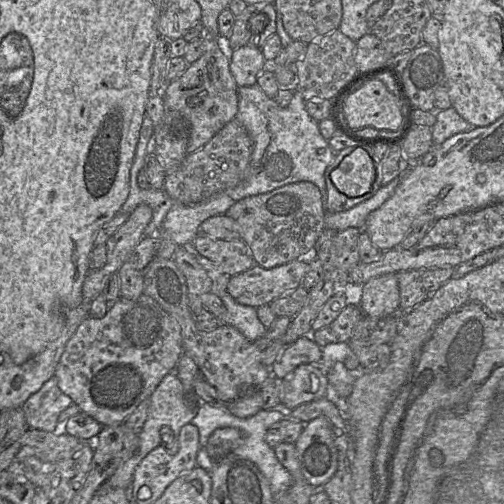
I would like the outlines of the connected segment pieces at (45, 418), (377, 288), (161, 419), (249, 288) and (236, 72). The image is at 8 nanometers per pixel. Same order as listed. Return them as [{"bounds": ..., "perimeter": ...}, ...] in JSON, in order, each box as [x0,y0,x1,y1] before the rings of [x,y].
[{"bounds":[22,379,72,434],"perimeter":[[[49,379],[22,406],[28,429],[54,434],[59,415],[72,404],[72,399],[58,387],[57,380]]]},{"bounds":[360,273,400,318],"perimeter":[[[396,273],[370,279],[363,285],[360,309],[363,315],[383,318],[394,314],[400,306],[400,291]]]},{"bounds":[108,372,198,489],"perimeter":[[[175,372],[167,374],[150,397],[148,415],[143,429],[139,433],[137,452],[115,471],[108,479],[108,484],[111,487],[129,489],[136,467],[150,451],[157,447],[163,447],[170,455],[175,455],[178,452],[180,429],[185,424],[191,424],[192,419],[198,412],[198,406],[197,400],[186,393]]]},{"bounds":[227,259,308,308],"perimeter":[[[298,259],[270,269],[255,264],[247,271],[232,276],[228,282],[227,291],[239,304],[259,308],[263,305],[269,305],[275,299],[299,287],[308,267],[308,261]]]},{"bounds":[230,46,268,87],"perimeter":[[[243,46],[234,50],[230,56],[230,71],[238,87],[252,86],[261,72],[268,68],[261,49]]]}]

